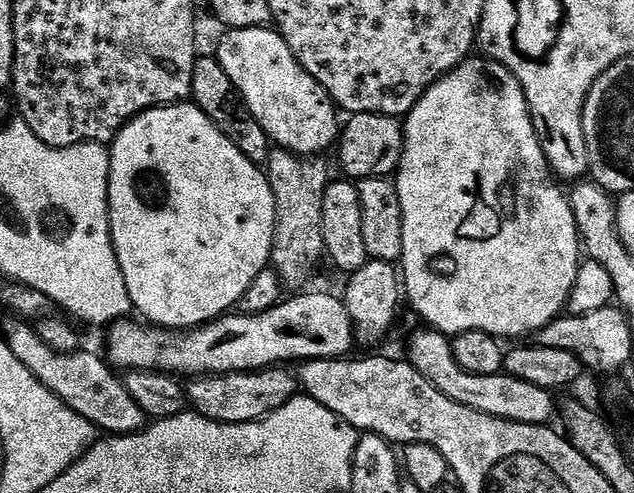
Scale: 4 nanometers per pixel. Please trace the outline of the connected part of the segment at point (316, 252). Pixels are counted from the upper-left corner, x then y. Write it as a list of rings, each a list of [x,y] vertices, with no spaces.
[[[269,149],[266,173],[274,192],[276,227],[272,241],[271,269],[285,287],[304,288],[308,277],[316,270],[320,257],[325,257],[322,236],[322,196],[330,181],[328,166],[320,156],[301,156],[288,150]]]

